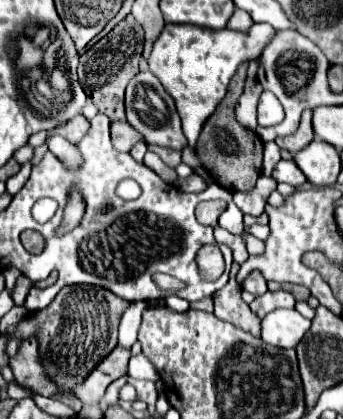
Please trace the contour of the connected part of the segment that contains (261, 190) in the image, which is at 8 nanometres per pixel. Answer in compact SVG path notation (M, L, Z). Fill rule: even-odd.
M260 175L254 189L247 192L235 191L233 193L233 201L243 214L258 217L258 215L264 213L266 199L274 189L276 189L276 181L272 177Z

